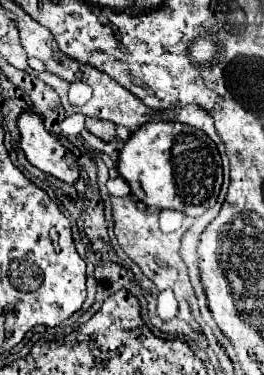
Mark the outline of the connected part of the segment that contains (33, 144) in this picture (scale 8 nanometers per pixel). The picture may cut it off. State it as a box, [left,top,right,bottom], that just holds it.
[19,112,79,184]

